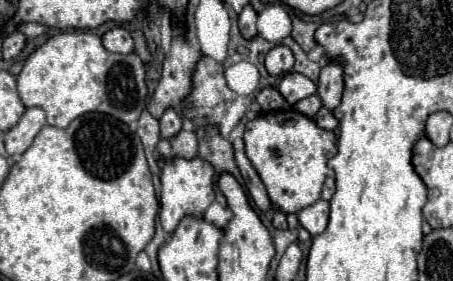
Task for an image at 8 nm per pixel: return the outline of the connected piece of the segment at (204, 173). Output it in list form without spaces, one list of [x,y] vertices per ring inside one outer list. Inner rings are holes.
[[[195,157],[191,161],[187,159],[171,159],[165,161],[165,167],[161,171],[161,211],[159,221],[163,229],[171,235],[179,221],[183,217],[197,217],[201,219],[207,211],[207,207],[215,201],[215,189],[213,189],[213,167],[201,159]]]

